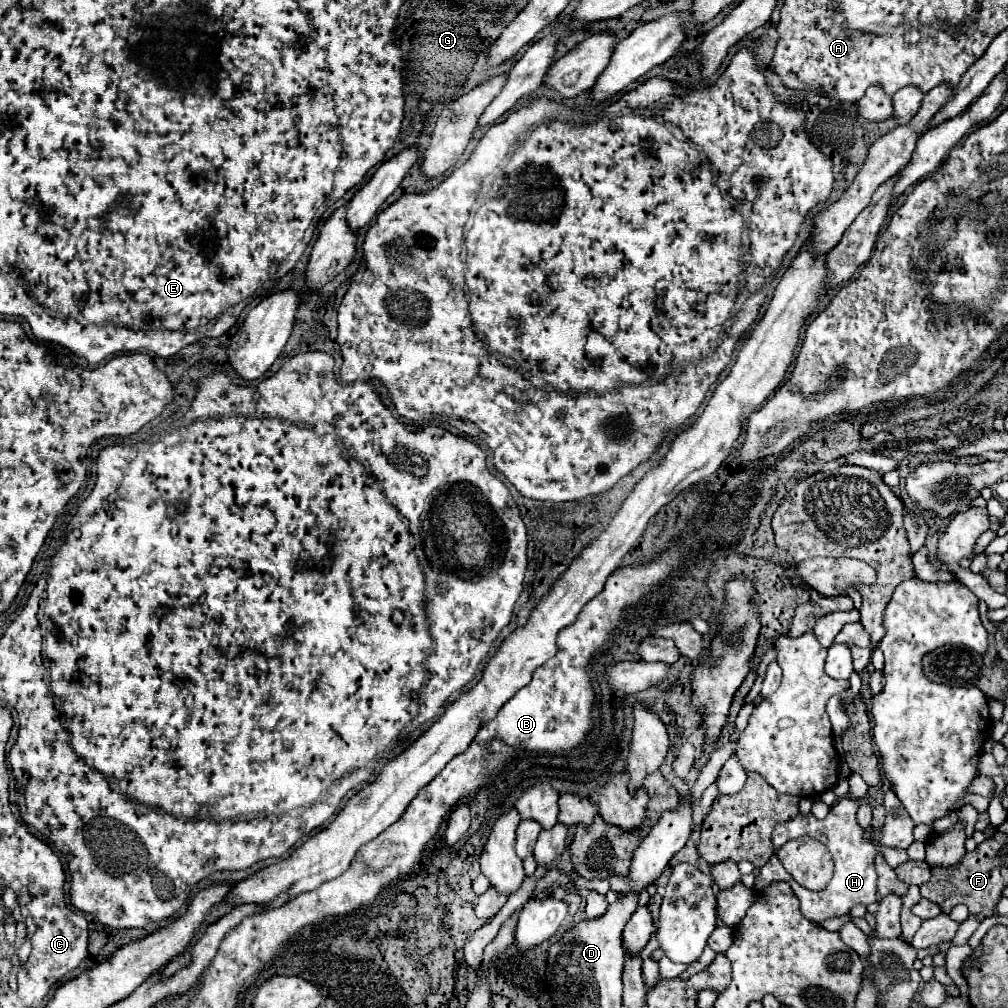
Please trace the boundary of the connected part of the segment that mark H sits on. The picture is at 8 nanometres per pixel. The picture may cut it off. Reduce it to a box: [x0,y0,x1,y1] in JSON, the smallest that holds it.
[754,796,882,924]

